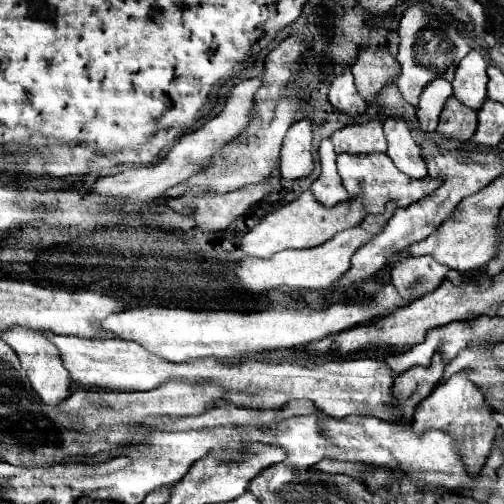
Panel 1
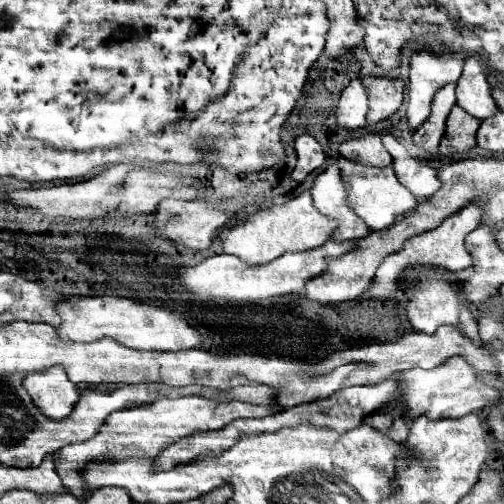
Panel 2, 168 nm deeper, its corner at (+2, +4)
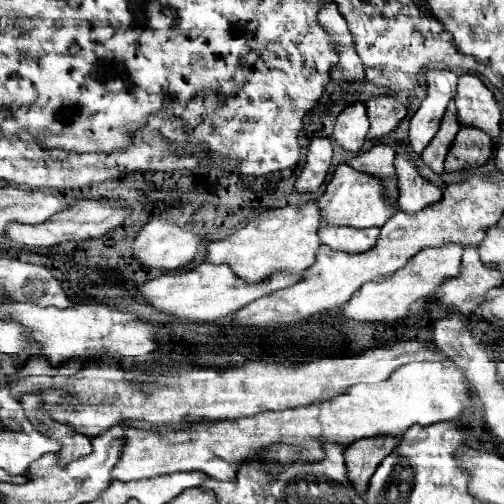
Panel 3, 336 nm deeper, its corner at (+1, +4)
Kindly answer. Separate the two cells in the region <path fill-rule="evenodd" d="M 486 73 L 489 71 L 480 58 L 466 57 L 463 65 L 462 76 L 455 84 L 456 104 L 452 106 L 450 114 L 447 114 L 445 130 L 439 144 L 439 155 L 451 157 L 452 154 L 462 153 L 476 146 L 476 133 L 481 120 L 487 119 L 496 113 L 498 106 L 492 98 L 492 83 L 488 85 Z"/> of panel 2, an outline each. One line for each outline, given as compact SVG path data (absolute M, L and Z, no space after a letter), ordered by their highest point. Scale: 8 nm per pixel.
M466 57L462 76L460 76L455 84L456 104L480 120L487 119L487 117L490 117L491 114L496 113L496 110L498 110L498 106L491 95L492 83L488 85L486 73L489 75L485 63L480 58Z
M454 104L450 114L447 114L445 130L439 144L439 155L451 157L452 154L466 152L475 147L480 123L480 119Z

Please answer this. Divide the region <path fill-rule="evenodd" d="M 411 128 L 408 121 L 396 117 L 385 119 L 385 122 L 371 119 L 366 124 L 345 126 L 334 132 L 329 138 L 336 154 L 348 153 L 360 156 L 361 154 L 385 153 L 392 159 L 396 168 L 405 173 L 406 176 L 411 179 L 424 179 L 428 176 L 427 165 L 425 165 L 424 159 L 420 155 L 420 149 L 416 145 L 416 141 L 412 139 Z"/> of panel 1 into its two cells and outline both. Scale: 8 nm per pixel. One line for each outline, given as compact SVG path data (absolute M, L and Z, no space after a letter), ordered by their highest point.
M390 117L383 122L383 133L386 137L388 155L396 168L411 179L424 179L428 176L420 149L410 133L411 125L408 121Z
M377 119L368 120L366 124L345 126L329 138L336 154L348 153L360 156L361 154L382 154L387 150L383 122Z

